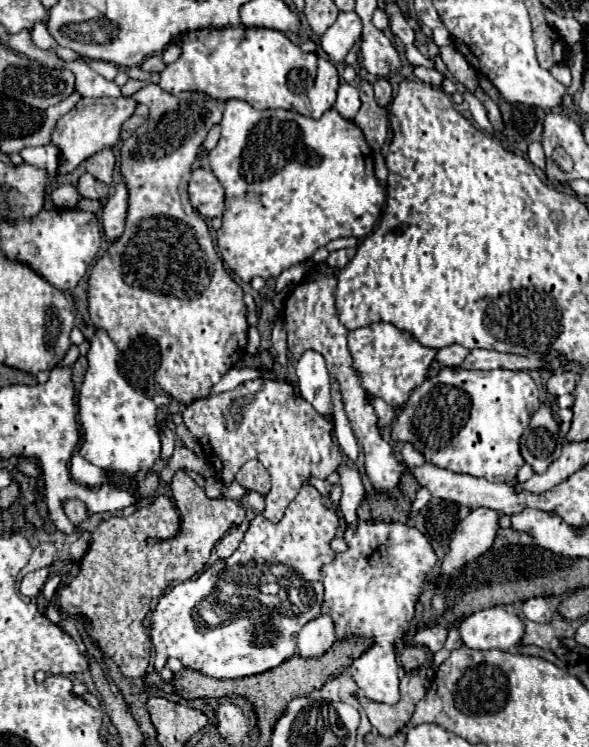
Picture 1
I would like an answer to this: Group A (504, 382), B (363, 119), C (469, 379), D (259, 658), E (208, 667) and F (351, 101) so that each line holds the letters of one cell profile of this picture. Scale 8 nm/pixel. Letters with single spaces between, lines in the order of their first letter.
A C
B
D E
F

